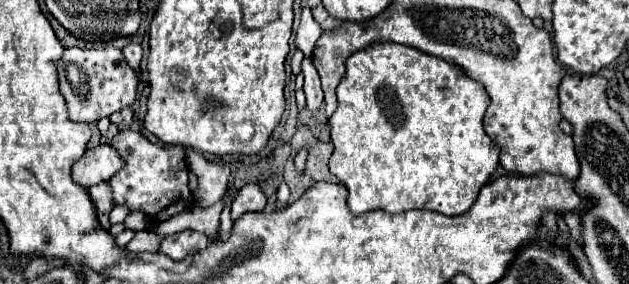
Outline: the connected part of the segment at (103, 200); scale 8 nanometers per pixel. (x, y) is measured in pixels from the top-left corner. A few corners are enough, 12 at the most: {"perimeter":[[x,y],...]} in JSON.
{"perimeter":[[109,183],[89,187],[99,225],[109,229],[113,197]]}

